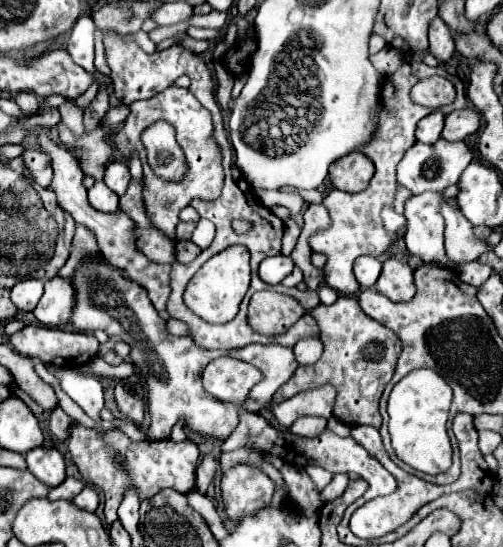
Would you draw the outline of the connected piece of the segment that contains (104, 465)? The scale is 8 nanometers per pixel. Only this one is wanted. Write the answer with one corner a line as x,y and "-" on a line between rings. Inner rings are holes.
77,424
69,434
67,448
83,480
93,486
99,486
99,490
103,492
107,526
117,522
117,508
121,506
119,502
123,502
125,490
131,486
137,488
141,502
145,498
153,498
163,488
175,488
181,494
195,490
195,470
199,460
199,448
191,440
133,442
119,430
109,430
105,436
99,436
95,430
89,430

